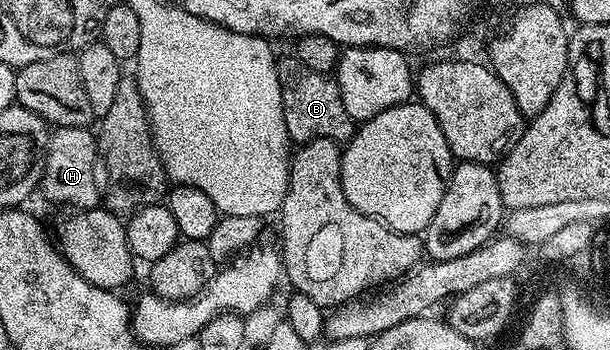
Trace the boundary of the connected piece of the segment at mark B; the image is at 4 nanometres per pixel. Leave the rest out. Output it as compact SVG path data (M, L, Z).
M295 57L278 58L277 72L279 73L279 93L283 93L283 121L287 121L287 133L294 144L310 143L316 139L330 139L338 145L349 142L355 130L355 121L343 105L343 97L337 88L336 78L315 73L315 69L307 69L307 65L303 65Z

